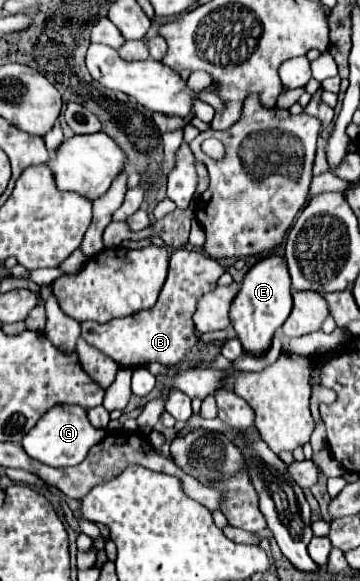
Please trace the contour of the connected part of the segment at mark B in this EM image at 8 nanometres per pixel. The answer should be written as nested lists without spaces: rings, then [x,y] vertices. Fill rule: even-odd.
[[[178,249],[170,257],[168,279],[152,309],[134,313],[124,319],[112,319],[108,323],[84,321],[80,323],[82,337],[92,347],[112,357],[120,367],[144,367],[148,363],[160,363],[166,367],[178,365],[198,343],[192,321],[196,303],[204,293],[216,287],[216,281],[224,271],[226,269],[216,259],[210,259],[196,251]]]

